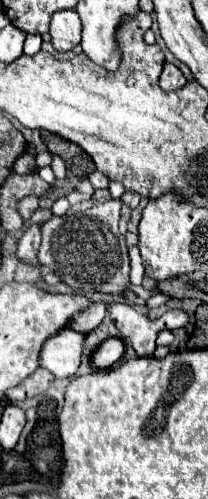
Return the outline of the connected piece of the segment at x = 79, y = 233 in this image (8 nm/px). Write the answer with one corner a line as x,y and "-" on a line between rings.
106,201
90,207
84,215
74,215
74,217
50,217
46,223
40,225
42,229
42,245
38,251
38,261
40,265
48,267
56,275
62,277
62,281
74,289
82,291
102,291
102,293
122,293
128,287
128,273
130,273
130,261
128,261
128,247
124,241
124,235
118,231
118,221
120,221
120,205
122,201

